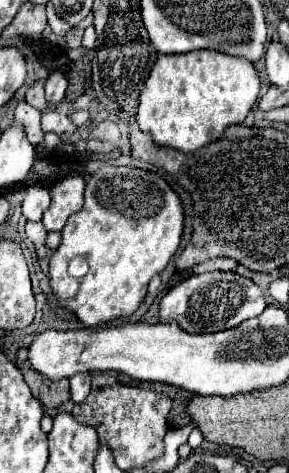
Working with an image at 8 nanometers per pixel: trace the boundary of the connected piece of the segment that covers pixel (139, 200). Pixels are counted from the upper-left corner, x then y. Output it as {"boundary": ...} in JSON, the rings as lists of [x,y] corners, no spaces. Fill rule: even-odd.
{"boundary":[[[104,164],[86,178],[84,206],[72,214],[62,228],[62,242],[50,258],[50,288],[62,308],[70,310],[84,326],[98,326],[118,318],[130,318],[146,296],[148,282],[154,274],[160,274],[170,258],[176,254],[182,238],[184,212],[176,192],[158,176],[132,166]],[[74,256],[86,256],[90,270],[84,278],[72,278],[68,264]]]}

